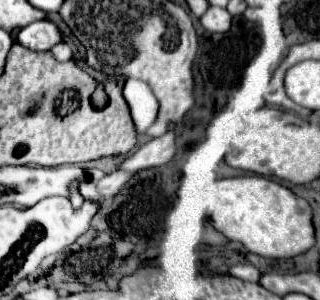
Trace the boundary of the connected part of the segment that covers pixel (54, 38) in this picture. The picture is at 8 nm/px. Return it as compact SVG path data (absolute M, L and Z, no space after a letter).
M39 20L31 22L29 26L19 30L19 44L23 44L29 50L51 50L57 42L61 42L59 28L51 20Z

